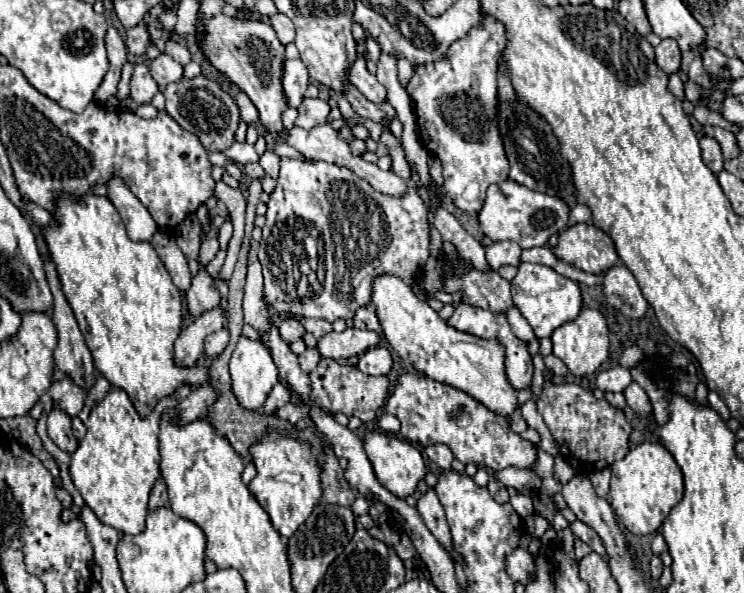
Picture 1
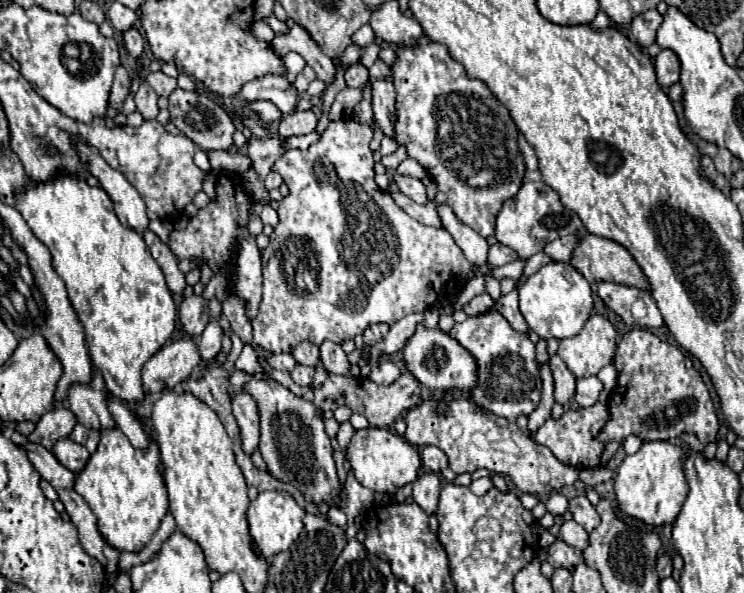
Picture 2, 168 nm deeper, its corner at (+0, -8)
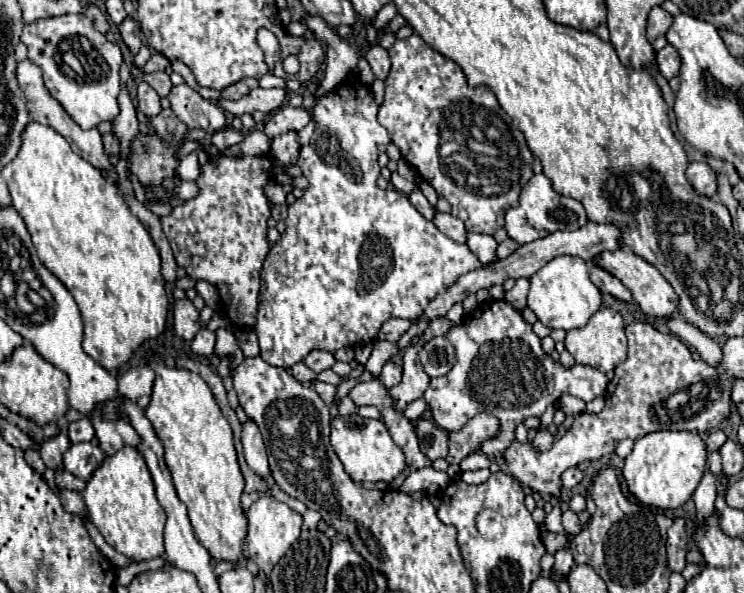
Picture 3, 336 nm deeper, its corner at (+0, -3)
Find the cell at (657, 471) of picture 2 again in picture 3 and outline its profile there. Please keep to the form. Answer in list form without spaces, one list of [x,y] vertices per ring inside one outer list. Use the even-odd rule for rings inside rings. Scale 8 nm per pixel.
[[[654,431],[634,443],[632,453],[626,457],[622,475],[634,497],[646,505],[660,509],[676,509],[684,505],[696,491],[706,471],[706,443],[692,431]]]

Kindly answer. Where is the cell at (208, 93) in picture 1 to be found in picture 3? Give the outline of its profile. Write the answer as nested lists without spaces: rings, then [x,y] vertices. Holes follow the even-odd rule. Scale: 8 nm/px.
[[[186,83],[172,87],[168,99],[176,117],[190,129],[206,129],[208,133],[214,133],[226,127],[224,111],[214,101],[200,97],[200,93]]]

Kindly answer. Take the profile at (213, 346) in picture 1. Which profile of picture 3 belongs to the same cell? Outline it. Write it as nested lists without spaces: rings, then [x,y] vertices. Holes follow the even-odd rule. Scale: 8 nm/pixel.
[[[200,329],[198,333],[196,333],[196,337],[192,339],[192,351],[196,353],[196,355],[212,355],[214,353],[214,343],[216,343],[216,335],[212,333],[212,331],[208,331],[208,329]]]

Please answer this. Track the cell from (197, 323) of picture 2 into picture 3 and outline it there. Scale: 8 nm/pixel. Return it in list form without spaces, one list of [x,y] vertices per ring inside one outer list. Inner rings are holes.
[[[186,297],[174,303],[172,317],[174,317],[174,333],[176,333],[176,337],[180,337],[184,341],[192,341],[196,331],[202,327],[196,307]]]

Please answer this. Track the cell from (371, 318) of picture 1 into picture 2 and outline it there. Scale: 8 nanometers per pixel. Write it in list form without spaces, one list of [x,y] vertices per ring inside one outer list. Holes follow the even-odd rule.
[[[372,324],[372,326],[368,326],[366,330],[364,330],[364,344],[374,344],[374,342],[378,342],[384,334],[388,332],[388,326],[386,324]]]

